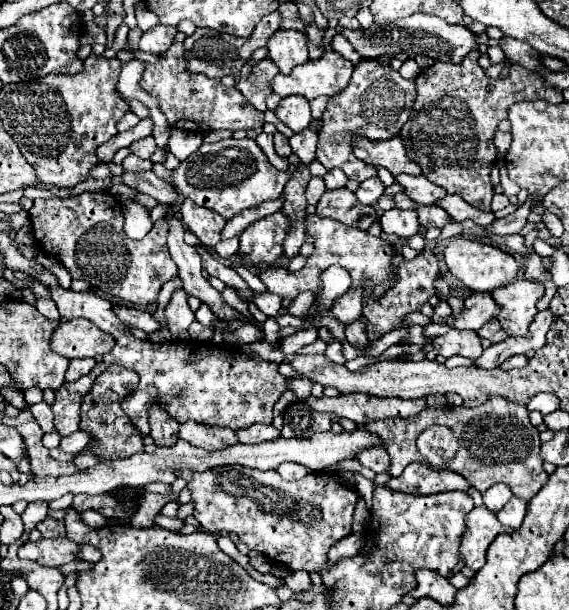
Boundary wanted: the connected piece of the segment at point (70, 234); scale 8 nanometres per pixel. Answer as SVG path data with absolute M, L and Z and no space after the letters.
M83 192L77 198L61 200L61 198L47 198L35 200L33 208L29 210L31 228L37 244L51 256L55 256L71 274L71 278L85 280L91 284L91 290L111 294L119 300L137 304L147 308L157 300L161 286L177 276L175 262L167 252L167 220L161 218L153 224L153 230L139 242L127 238L123 232L123 212L121 204L109 192Z

